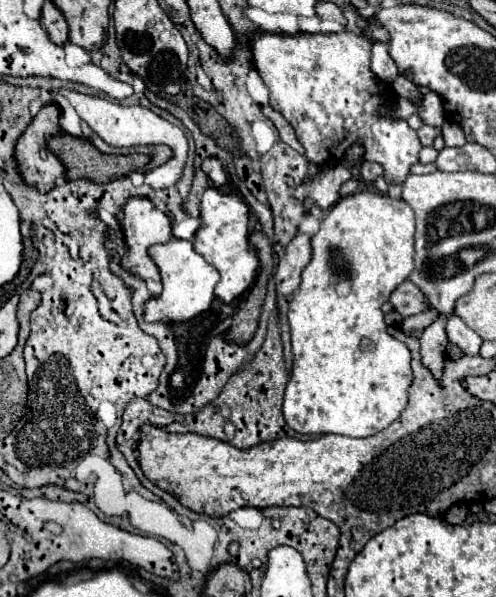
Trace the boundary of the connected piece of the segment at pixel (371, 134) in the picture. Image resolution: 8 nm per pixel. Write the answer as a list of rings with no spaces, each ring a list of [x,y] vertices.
[[[260,31],[258,37],[252,39],[252,57],[254,57],[254,65],[256,65],[256,69],[258,69],[258,73],[260,73],[262,81],[264,81],[264,85],[270,89],[270,107],[274,107],[278,113],[282,113],[284,119],[294,127],[296,137],[298,137],[298,141],[302,143],[302,147],[306,149],[306,157],[308,157],[310,163],[320,165],[320,167],[338,165],[338,163],[342,161],[344,151],[346,151],[350,145],[354,145],[354,143],[360,141],[360,143],[364,145],[364,149],[366,149],[364,159],[366,159],[366,161],[376,161],[376,163],[380,163],[380,165],[384,167],[384,179],[386,179],[388,183],[402,183],[402,181],[408,177],[410,167],[412,167],[414,163],[418,163],[418,153],[420,153],[422,145],[420,145],[420,141],[418,141],[416,131],[410,129],[406,121],[402,121],[402,119],[382,119],[382,117],[380,117],[380,107],[382,107],[382,103],[388,101],[388,99],[392,99],[394,93],[388,89],[386,83],[378,81],[378,77],[370,71],[370,47],[372,47],[372,45],[370,45],[368,39],[358,37],[358,35],[350,33],[350,31],[342,31],[342,33],[298,33],[298,35],[280,35],[280,33],[266,33],[266,31]]]

